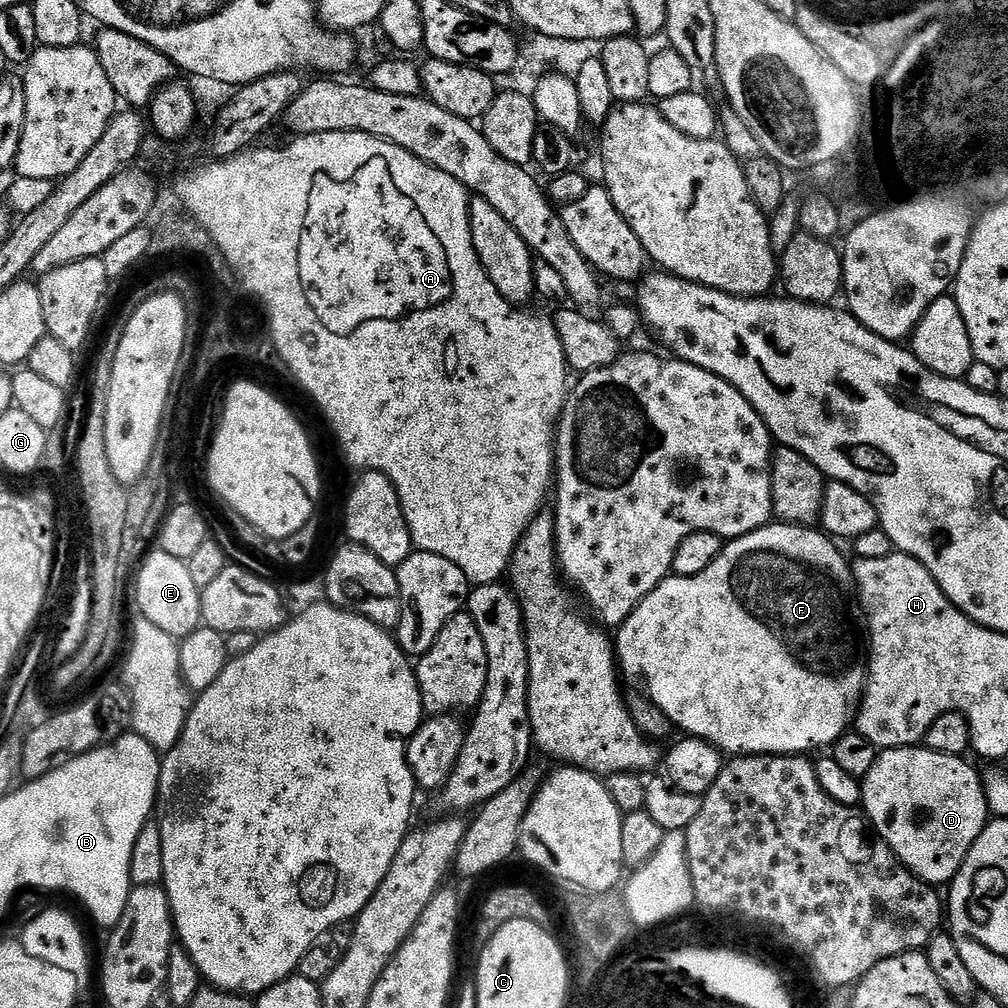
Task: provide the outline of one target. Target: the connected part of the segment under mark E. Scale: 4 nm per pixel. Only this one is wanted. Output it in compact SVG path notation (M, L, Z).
M155 550L149 554L148 557L144 560L144 565L140 568L140 573L135 573L134 582L136 578L136 604L140 607L139 615L143 617L143 619L149 620L150 622L154 622L154 626L158 626L158 630L166 630L166 634L170 634L171 636L177 638L186 638L191 632L196 631L197 628L201 627L201 614L200 614L200 597L201 597L201 589L196 588L194 578L191 577L191 570L188 568L187 563L183 559L178 557L174 557L171 554L164 553L161 550Z

